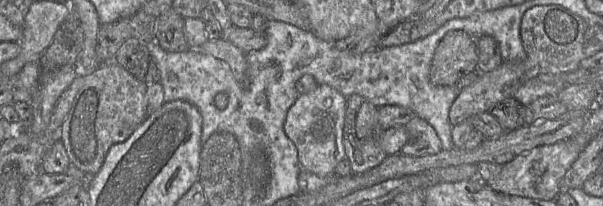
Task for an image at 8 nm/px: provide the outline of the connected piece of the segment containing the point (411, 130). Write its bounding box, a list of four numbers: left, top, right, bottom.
[401,116,442,157]

